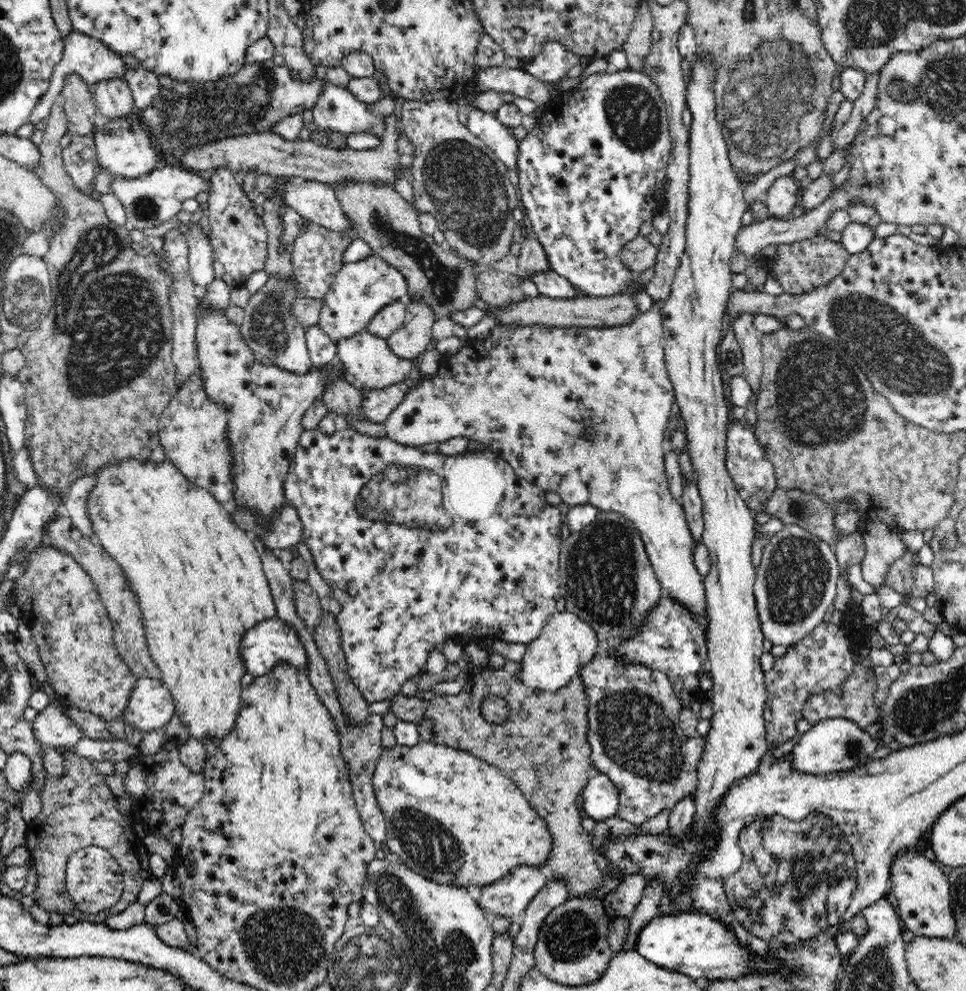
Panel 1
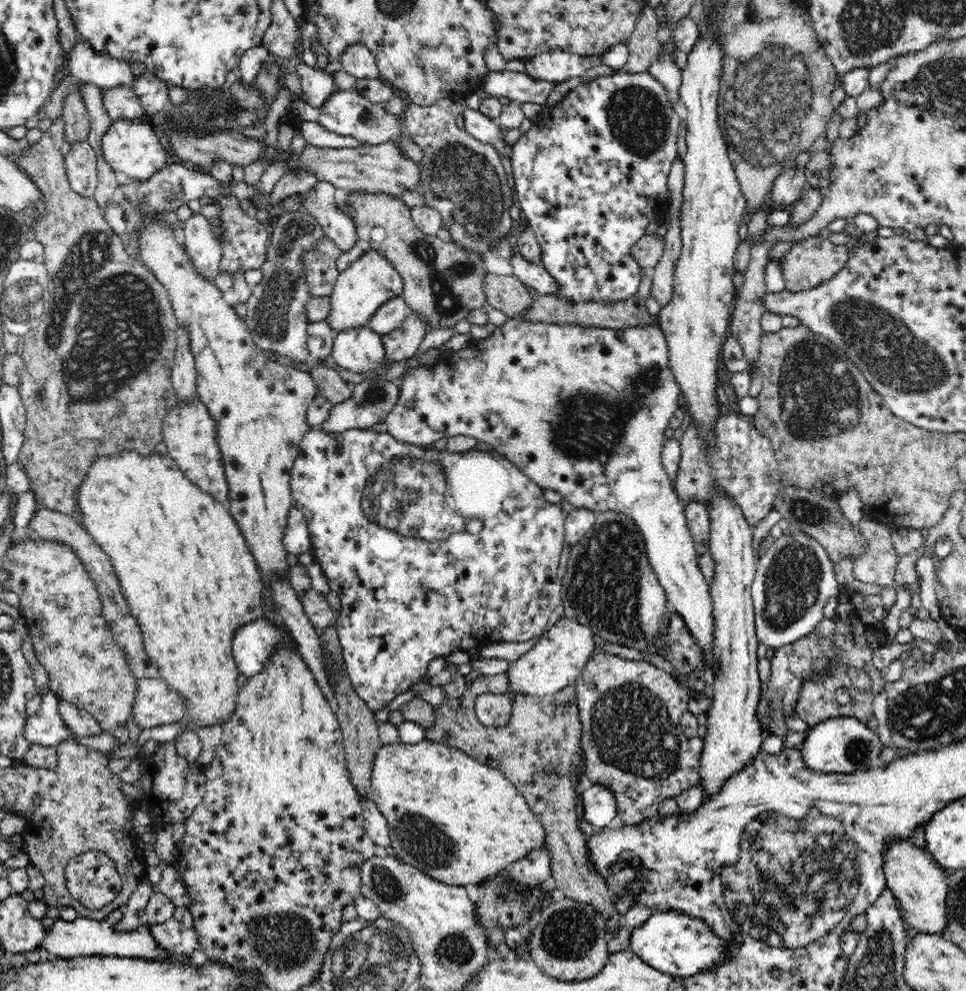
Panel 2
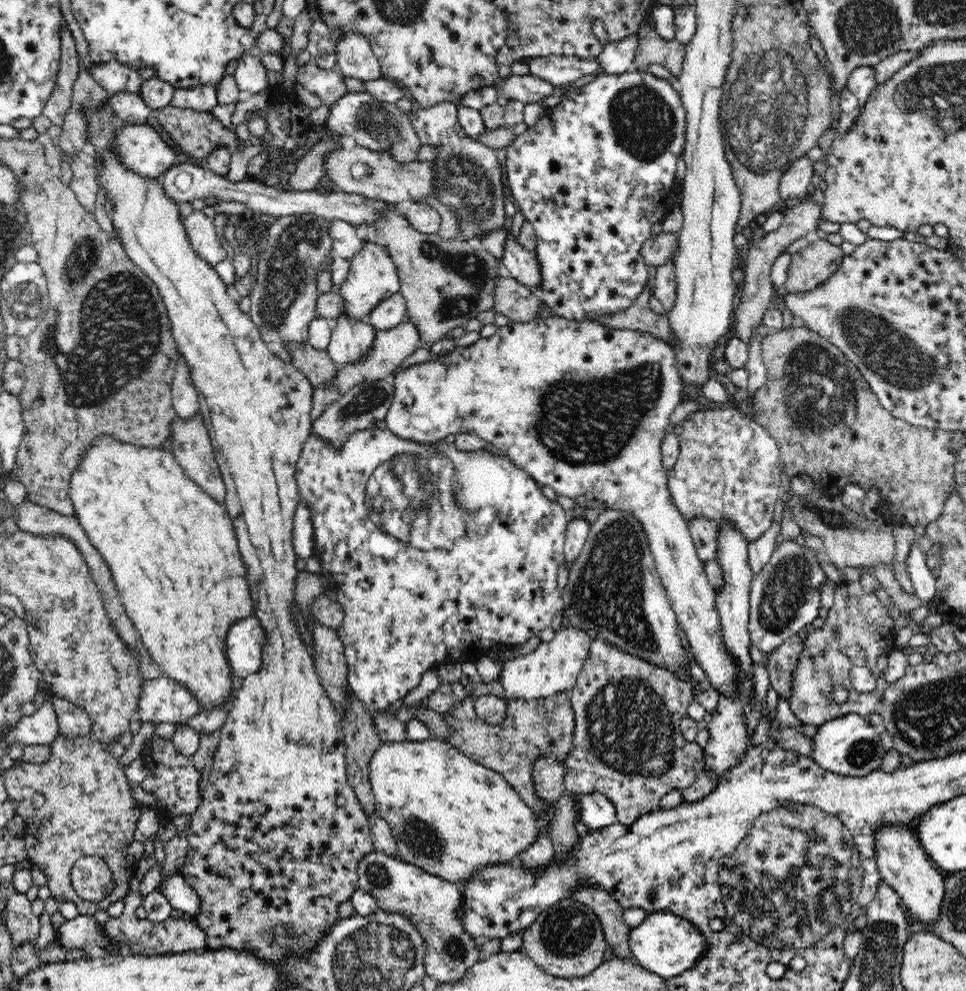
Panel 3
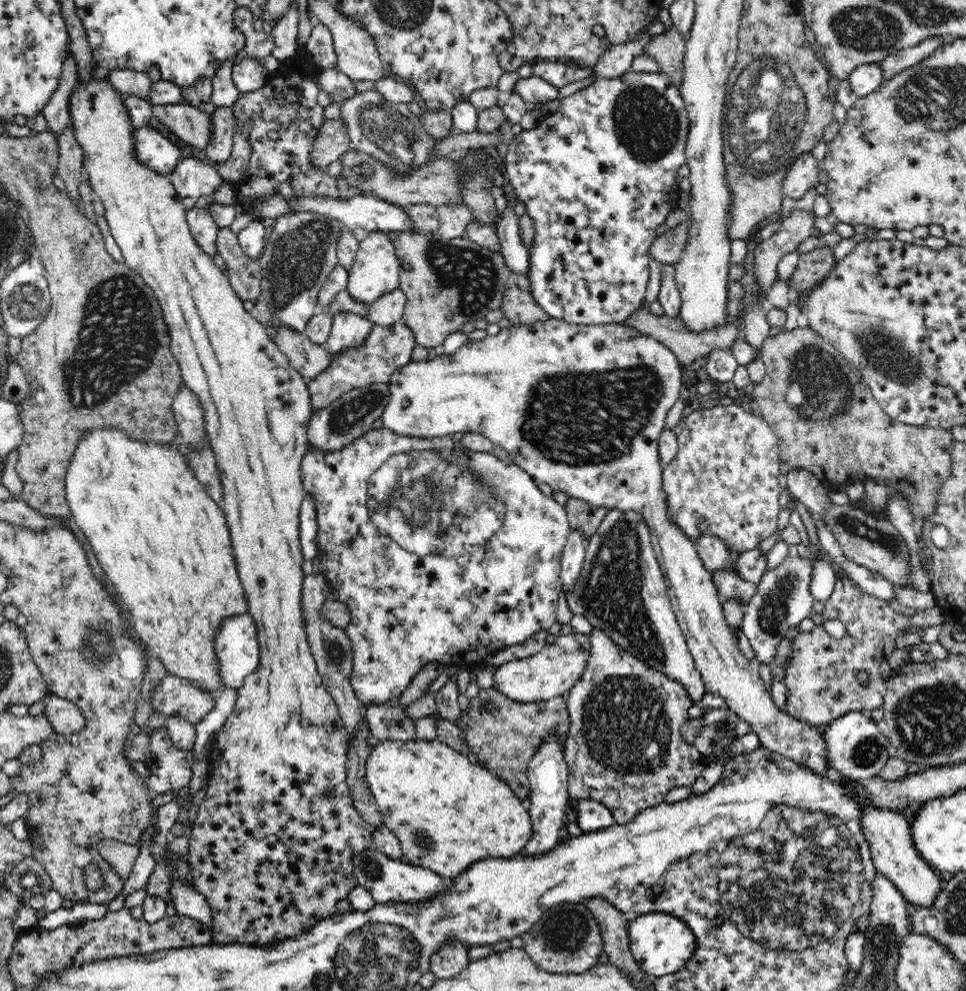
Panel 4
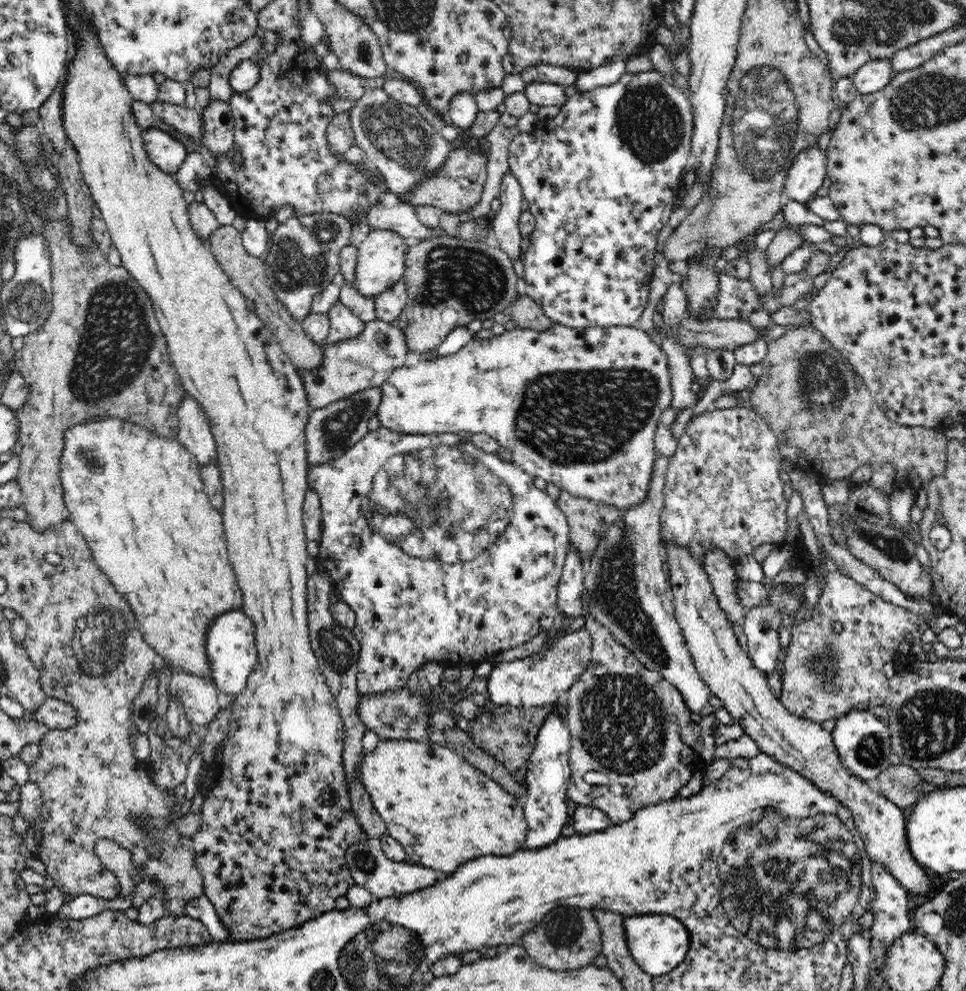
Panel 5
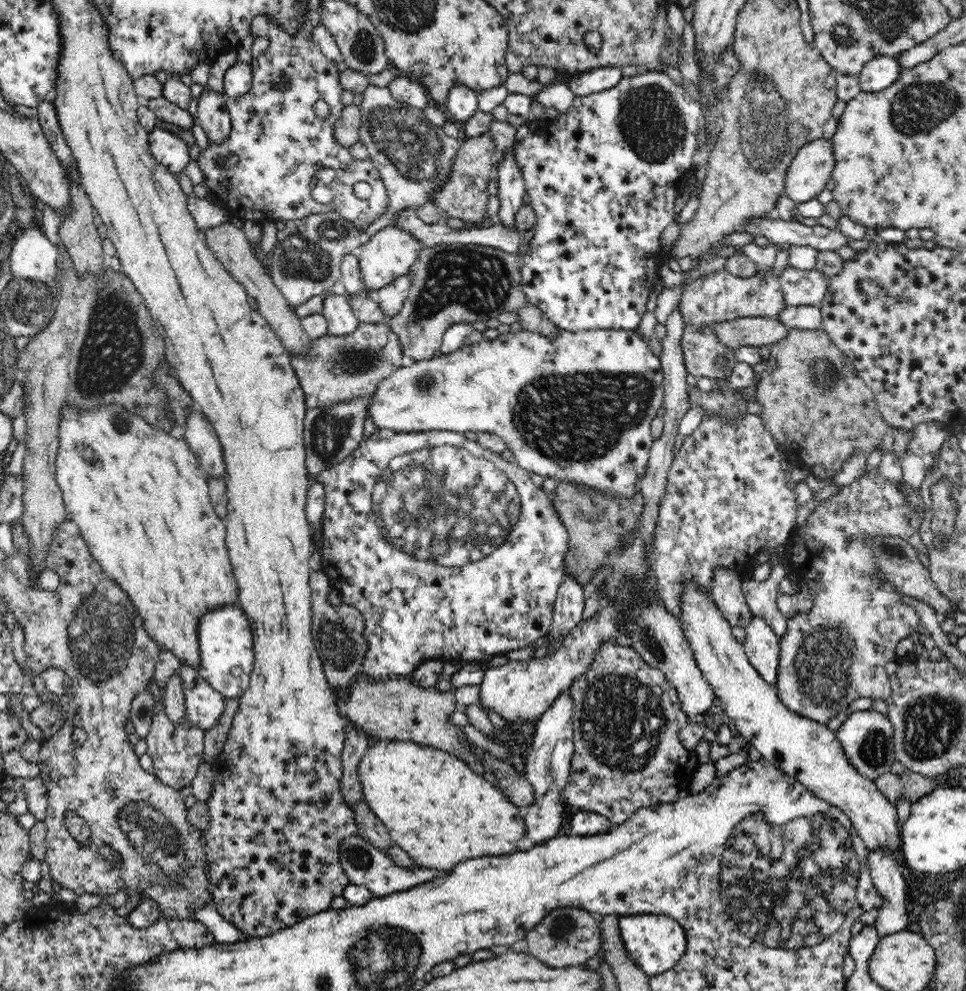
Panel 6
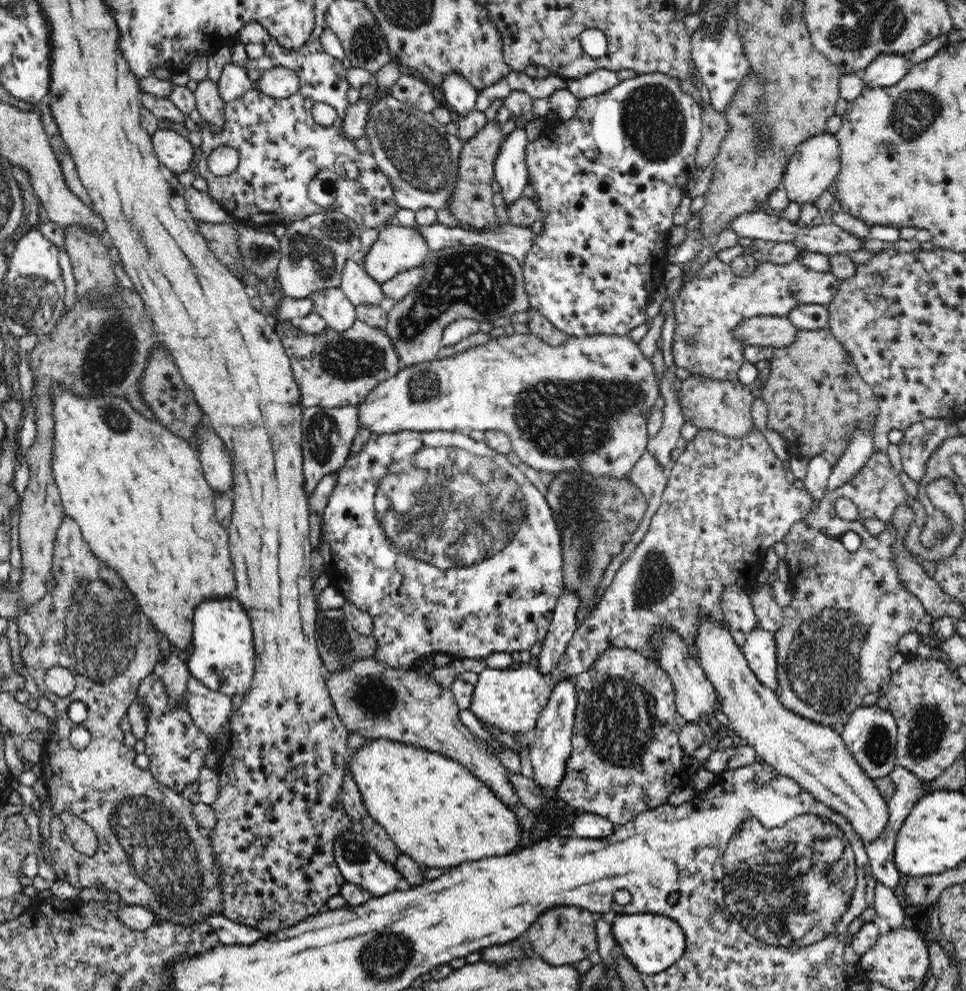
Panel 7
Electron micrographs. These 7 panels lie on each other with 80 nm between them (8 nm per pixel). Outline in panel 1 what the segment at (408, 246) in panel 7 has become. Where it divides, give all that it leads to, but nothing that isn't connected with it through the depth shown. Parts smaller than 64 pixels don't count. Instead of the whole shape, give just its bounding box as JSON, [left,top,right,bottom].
[318,255,406,343]

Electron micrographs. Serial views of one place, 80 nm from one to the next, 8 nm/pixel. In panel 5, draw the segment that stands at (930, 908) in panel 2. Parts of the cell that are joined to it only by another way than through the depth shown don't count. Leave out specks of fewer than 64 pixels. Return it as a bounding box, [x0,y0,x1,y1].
[376,322,932,896]

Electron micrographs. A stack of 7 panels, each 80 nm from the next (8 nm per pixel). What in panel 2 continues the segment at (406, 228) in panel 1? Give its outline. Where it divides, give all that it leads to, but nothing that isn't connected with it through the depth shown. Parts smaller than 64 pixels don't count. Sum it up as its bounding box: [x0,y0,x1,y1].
[346,192,486,328]

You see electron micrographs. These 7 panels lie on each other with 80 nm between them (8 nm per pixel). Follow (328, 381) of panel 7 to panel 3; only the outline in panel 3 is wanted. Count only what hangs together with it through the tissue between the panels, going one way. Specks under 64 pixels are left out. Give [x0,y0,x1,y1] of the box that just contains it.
[310,318,421,421]

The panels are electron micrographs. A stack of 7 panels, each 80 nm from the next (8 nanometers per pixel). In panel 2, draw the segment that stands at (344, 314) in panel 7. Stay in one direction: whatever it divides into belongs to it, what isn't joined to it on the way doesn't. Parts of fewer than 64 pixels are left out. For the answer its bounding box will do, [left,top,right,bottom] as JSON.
[331,326,394,375]

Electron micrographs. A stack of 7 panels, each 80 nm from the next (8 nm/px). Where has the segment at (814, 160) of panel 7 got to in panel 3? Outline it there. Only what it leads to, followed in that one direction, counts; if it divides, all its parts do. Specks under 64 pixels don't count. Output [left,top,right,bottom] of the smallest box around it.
[779,155,814,205]

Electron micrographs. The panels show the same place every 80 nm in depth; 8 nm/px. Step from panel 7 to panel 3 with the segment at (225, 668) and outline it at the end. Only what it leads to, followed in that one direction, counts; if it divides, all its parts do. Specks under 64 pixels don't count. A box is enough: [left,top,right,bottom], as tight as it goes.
[225,616,266,679]

